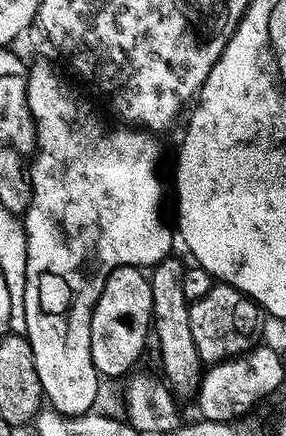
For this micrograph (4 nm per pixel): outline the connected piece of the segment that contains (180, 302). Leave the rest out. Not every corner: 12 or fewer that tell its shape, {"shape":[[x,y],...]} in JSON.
{"shape":[[177,255],[148,274],[164,380],[196,398],[203,362],[191,335],[187,268]]}

